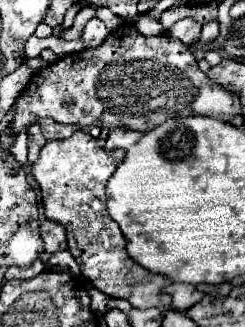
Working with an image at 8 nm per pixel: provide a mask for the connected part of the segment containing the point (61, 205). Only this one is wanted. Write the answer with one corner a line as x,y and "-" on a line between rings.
82,130
70,138
48,140
40,150
40,158
32,164
32,176
42,192
44,216
58,220
66,228
70,254
78,260
82,274
92,286
106,296
128,300
138,310
154,308
160,306
162,288
168,284
168,278
148,272
128,256
124,234
104,206
104,188
114,170
116,162
110,152
104,150
104,140
92,138

